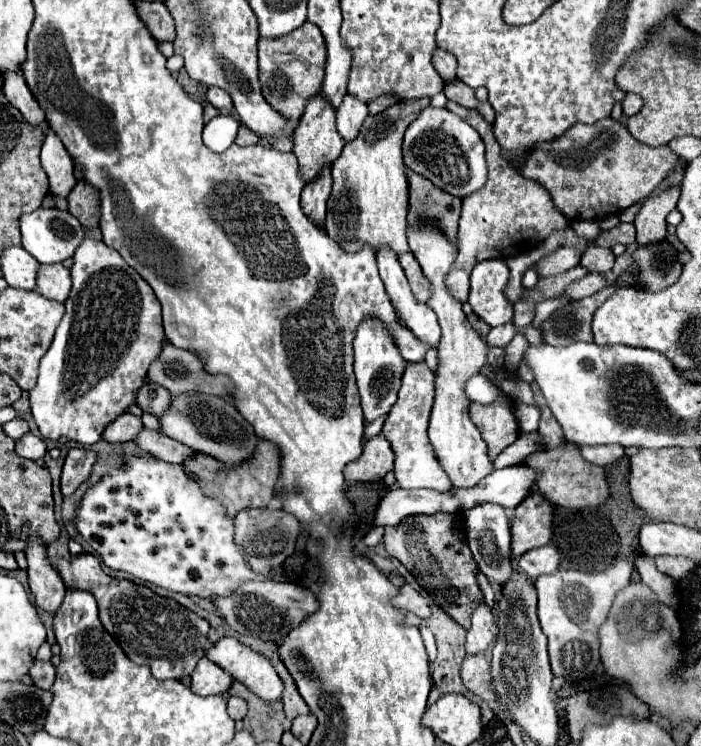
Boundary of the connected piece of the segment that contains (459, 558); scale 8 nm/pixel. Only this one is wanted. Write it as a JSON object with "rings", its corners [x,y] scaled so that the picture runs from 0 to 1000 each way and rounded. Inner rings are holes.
{"rings":[[[591,690],[579,693],[562,706],[548,709],[548,736],[565,747],[596,779],[596,784],[625,808],[653,838],[670,843],[670,824],[679,808],[690,806],[682,784],[682,757],[670,741],[668,725],[656,717],[662,712],[662,690]]]}

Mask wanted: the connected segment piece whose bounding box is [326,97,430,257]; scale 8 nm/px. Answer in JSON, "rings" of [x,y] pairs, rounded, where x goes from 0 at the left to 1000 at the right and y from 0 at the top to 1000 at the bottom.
{"rings":[[[588,133],[582,138],[565,138],[553,143],[548,151],[525,157],[514,173],[511,186],[505,192],[494,192],[488,208],[474,221],[474,261],[468,267],[468,288],[465,288],[465,310],[468,315],[494,336],[508,339],[519,328],[539,336],[545,328],[556,331],[568,345],[579,339],[579,288],[582,288],[582,243],[576,235],[576,216],[573,216],[573,184],[579,170],[596,157],[596,151],[613,141],[613,133]]]}

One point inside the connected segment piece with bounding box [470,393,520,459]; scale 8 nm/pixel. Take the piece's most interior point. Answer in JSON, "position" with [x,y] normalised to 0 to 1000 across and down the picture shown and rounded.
{"position":[708,564]}

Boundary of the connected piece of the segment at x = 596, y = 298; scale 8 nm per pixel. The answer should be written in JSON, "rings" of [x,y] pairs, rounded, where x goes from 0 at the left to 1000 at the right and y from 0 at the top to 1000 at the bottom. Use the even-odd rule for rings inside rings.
{"rings":[[[902,355],[893,361],[893,366],[899,369],[896,377],[876,377],[873,382],[867,382],[864,387],[859,387],[856,393],[827,401],[827,403],[816,403],[807,412],[796,414],[776,436],[773,436],[773,452],[779,460],[785,462],[813,462],[822,457],[845,457],[845,422],[853,412],[859,412],[859,406],[876,393],[876,387],[893,385],[893,382],[910,382],[910,369],[913,361],[910,355]]]}

